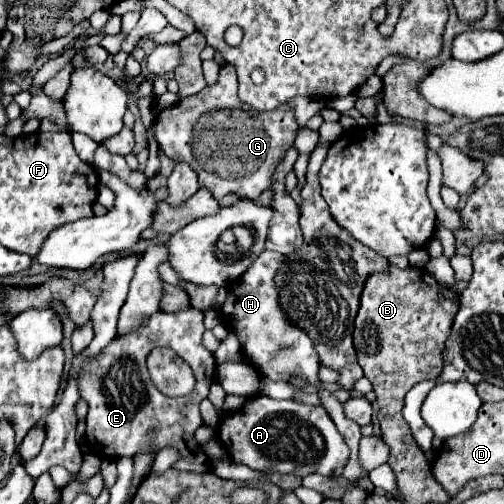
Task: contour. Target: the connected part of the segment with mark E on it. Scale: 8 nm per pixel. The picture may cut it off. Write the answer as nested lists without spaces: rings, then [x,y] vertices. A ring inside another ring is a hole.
[[[197,309],[179,313],[153,313],[133,335],[125,339],[115,339],[89,371],[83,375],[81,395],[89,403],[87,413],[87,441],[101,457],[133,457],[139,449],[153,445],[155,451],[161,447],[177,447],[181,459],[173,465],[179,471],[205,473],[211,469],[211,461],[205,457],[201,447],[195,443],[193,433],[203,423],[199,413],[201,399],[207,397],[209,385],[215,379],[215,359],[203,347],[203,313]],[[155,347],[171,347],[181,359],[189,363],[195,375],[195,389],[185,397],[165,397],[149,381],[145,367],[145,357]],[[123,381],[131,381],[131,391],[127,391]],[[149,435],[149,437],[147,437]]]

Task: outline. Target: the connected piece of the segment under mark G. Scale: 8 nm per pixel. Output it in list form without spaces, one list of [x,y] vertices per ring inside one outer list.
[[[225,65],[219,73],[219,79],[213,87],[205,87],[197,95],[181,99],[167,111],[161,111],[155,123],[155,137],[159,141],[161,151],[173,161],[187,161],[199,175],[199,185],[209,189],[217,201],[229,193],[237,193],[241,197],[259,197],[267,187],[273,171],[283,161],[285,153],[293,145],[293,139],[299,131],[299,123],[295,119],[293,105],[283,103],[271,115],[255,115],[251,119],[251,111],[243,107],[237,99],[237,75],[233,65]]]

